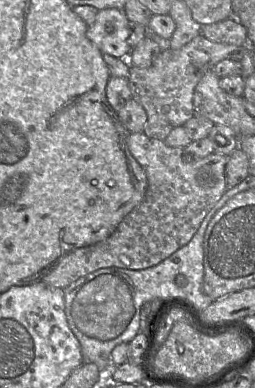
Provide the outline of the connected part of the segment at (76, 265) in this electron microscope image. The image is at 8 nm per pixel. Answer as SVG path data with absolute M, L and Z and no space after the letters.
M143 132L129 133L127 146L147 176L148 186L143 201L123 218L108 238L96 244L75 249L62 258L45 275L42 280L44 283L64 289L79 278L98 269L117 267L129 270L142 270L159 264L189 243L205 217L227 190L225 168L228 157L225 155L214 152L205 157L194 157L186 153L183 148L170 147L164 141L149 138Z

